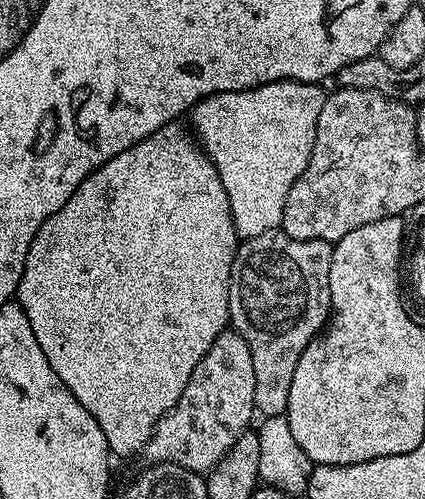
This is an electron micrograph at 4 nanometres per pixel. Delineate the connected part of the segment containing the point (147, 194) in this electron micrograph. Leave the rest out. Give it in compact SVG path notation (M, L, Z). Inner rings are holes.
M173 123L162 127L158 131L154 131L154 135L150 135L146 139L134 143L134 147L122 151L122 155L110 159L105 165L95 169L74 191L74 195L70 195L67 203L58 211L54 211L54 215L50 215L50 219L46 219L46 223L42 223L38 235L34 235L34 239L30 243L30 251L26 255L26 263L22 271L20 286L16 288L18 304L22 307L22 311L26 311L26 319L30 319L30 327L34 327L34 339L38 339L38 347L42 347L42 355L46 355L46 363L50 363L50 367L54 367L54 375L58 375L58 379L62 379L62 383L68 388L70 395L74 395L74 399L78 399L78 403L82 403L82 407L86 407L86 411L90 411L90 415L94 415L98 427L102 427L102 435L106 435L108 451L113 458L132 457L135 453L139 454L143 450L153 433L155 433L156 425L162 419L162 415L169 413L178 403L178 399L182 395L186 383L190 383L190 375L194 375L194 367L200 362L202 355L206 355L206 351L210 351L210 343L214 343L214 339L218 339L218 335L223 329L229 328L230 325L228 320L228 288L230 287L230 271L236 258L236 246L238 244L236 228L232 222L230 203L228 202L226 191L222 187L222 179L214 167L214 163L208 158L207 153L200 148L195 136L187 128L184 130L182 126L183 124Z

